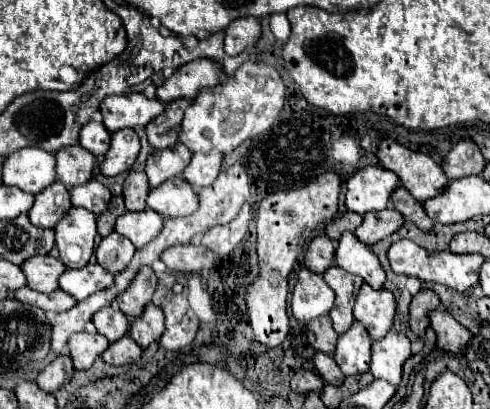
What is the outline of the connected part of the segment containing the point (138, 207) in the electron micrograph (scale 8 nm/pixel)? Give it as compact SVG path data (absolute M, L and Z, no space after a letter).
M128 171L124 179L124 205L128 211L142 211L146 209L146 195L150 191L148 179L144 171Z

